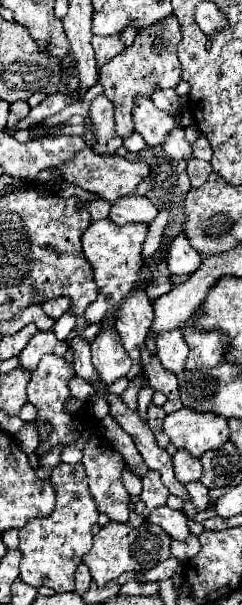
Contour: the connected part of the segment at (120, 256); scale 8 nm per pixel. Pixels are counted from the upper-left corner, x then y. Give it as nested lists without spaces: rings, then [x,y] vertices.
[[[110,219],[92,221],[90,227],[84,231],[82,253],[88,259],[90,267],[94,269],[94,281],[100,289],[98,299],[84,313],[86,321],[98,323],[108,309],[116,307],[132,291],[142,271],[142,243],[146,239],[146,233],[148,233],[148,225],[132,223],[132,225],[120,227],[116,223],[110,223]]]

